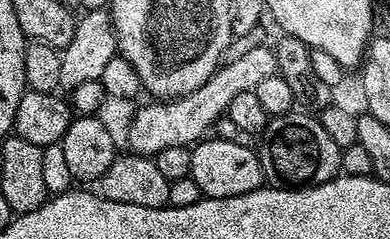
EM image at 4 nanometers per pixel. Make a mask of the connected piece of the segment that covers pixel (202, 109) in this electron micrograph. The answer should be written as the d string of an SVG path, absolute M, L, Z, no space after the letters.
M262 46L243 54L234 60L225 60L213 73L211 78L199 90L168 102L149 102L145 104L129 120L130 153L138 156L154 157L159 150L167 150L171 146L188 148L200 141L205 132L229 111L231 102L238 94L251 92L263 78L278 75L277 63L272 47Z

